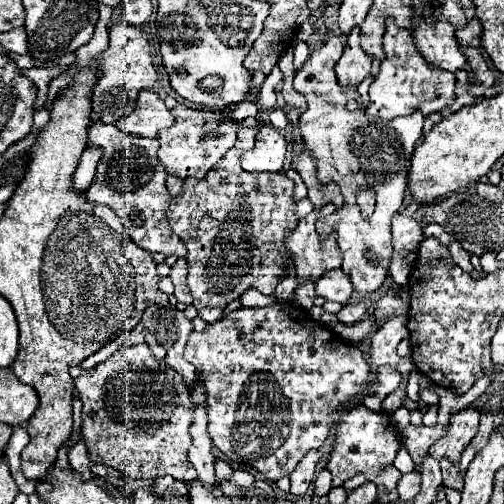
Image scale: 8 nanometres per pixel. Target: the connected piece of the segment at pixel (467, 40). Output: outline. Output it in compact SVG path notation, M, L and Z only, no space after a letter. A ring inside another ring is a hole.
M474 18L466 24L466 28L462 28L460 32L456 32L458 36L458 42L462 46L472 46L472 48L480 48L482 42L480 42L480 34L482 34L482 24Z

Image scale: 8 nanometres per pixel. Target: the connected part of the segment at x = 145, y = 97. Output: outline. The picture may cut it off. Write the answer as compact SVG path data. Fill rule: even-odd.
M142 90L138 96L138 106L128 116L118 120L118 126L128 136L156 138L160 128L174 124L174 118L162 98L152 90Z

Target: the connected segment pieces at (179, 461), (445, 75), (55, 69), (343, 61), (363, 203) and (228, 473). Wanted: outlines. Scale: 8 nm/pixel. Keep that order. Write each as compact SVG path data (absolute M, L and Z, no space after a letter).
M146 342L118 348L106 362L90 370L84 370L74 380L74 384L84 404L82 436L90 454L90 464L110 466L118 470L126 480L138 480L138 478L154 480L160 476L172 476L182 482L194 480L196 472L186 456L190 448L188 428L192 424L192 412L194 412L194 406L190 404L188 388L182 384L182 378L178 378L174 368L154 358Z
M386 20L384 52L386 58L380 66L380 74L370 86L370 106L366 110L368 116L394 120L416 110L420 110L424 116L430 116L434 112L446 114L448 106L454 104L456 80L454 76L450 76L450 72L438 72L438 68L430 68L426 60L422 60L422 54L416 50L410 30L400 28L394 20Z
M70 64L70 66L50 66L50 68L26 68L26 70L22 70L24 76L30 78L30 80L36 84L36 88L38 88L36 108L40 108L40 106L46 104L50 82L52 82L56 76L60 76L66 68L72 68L72 66L76 68L76 64Z
M354 28L354 32L348 36L342 58L336 62L336 78L340 86L358 86L364 78L370 76L370 64L370 56L366 56L366 52L360 48L360 28Z
M370 188L358 192L358 206L360 206L364 218L370 218L370 216L372 216L372 212L374 212L374 202L376 202L376 194L374 194Z
M216 460L216 482L222 484L222 482L226 482L226 480L230 480L230 478L232 478L232 468L230 468L230 464L224 462L224 460Z

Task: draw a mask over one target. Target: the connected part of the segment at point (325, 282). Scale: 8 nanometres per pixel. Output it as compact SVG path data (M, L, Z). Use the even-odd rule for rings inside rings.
M340 270L326 272L326 276L322 276L322 280L316 282L316 294L332 302L346 304L352 298L352 292L354 288L350 284L350 278Z

